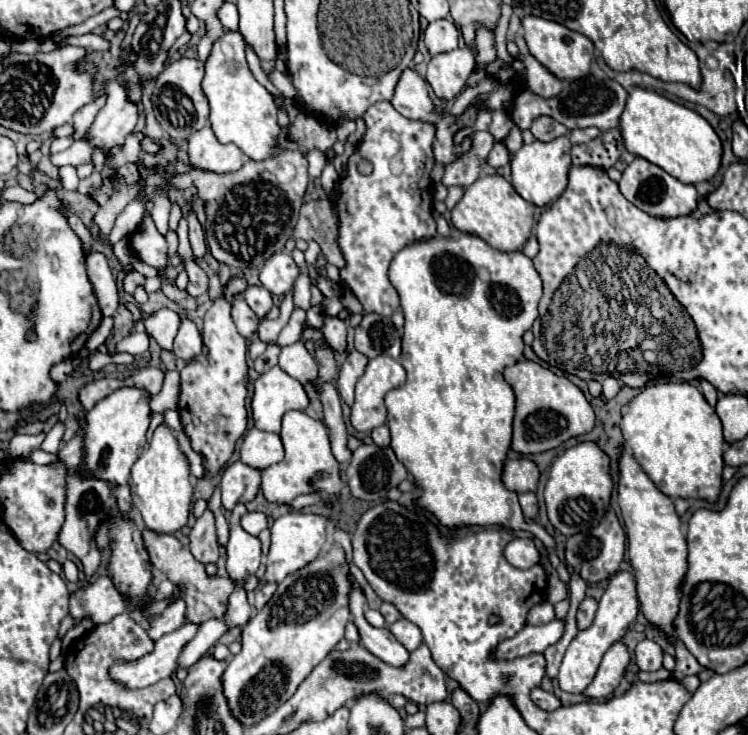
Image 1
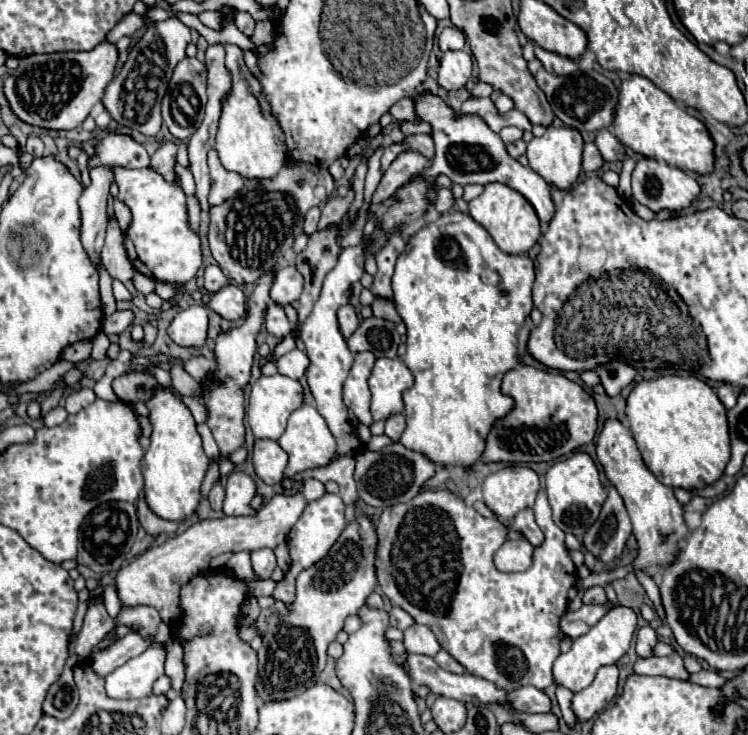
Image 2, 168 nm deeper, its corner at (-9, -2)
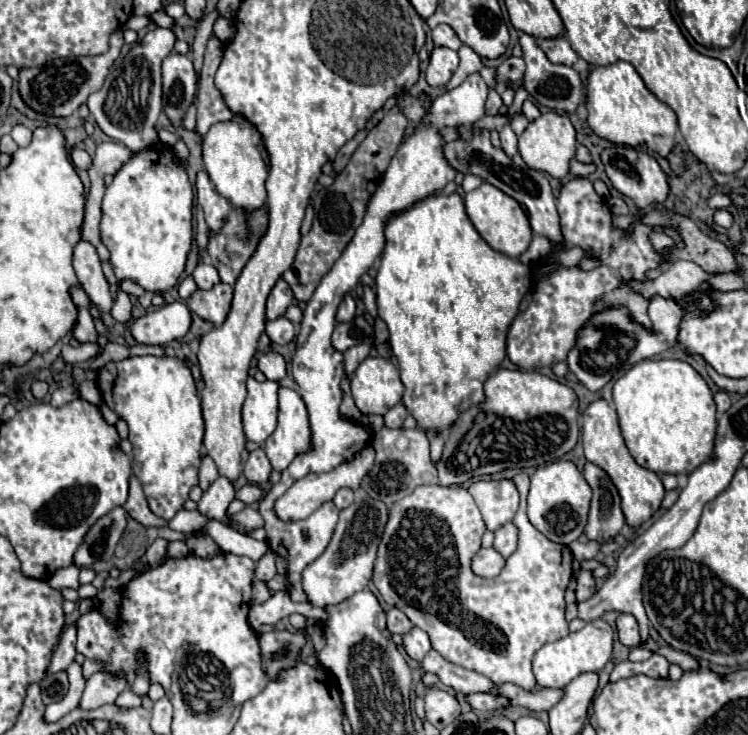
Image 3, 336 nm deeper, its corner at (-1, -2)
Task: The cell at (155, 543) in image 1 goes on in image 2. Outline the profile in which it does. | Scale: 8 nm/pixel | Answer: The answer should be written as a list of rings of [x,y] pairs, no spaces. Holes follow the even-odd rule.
[[[143,497],[139,499],[137,511],[139,511],[139,523],[141,523],[141,527],[143,527],[149,535],[153,535],[153,537],[157,537],[157,535],[161,535],[161,533],[173,533],[173,527],[177,527],[177,523],[159,519],[153,511],[149,511],[149,507],[147,507],[147,503],[145,503]]]

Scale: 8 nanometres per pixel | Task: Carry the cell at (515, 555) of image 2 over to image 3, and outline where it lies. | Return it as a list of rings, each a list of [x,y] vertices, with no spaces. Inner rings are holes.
[[[493,547],[479,549],[471,561],[471,569],[479,577],[495,577],[501,573],[503,567],[505,567],[505,559],[501,559],[501,555],[493,551]]]

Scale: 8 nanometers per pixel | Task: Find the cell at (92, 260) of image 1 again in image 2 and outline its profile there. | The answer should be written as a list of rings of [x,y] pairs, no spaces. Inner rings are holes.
[[[109,221],[107,225],[107,237],[105,237],[105,245],[101,249],[101,261],[105,265],[105,269],[109,271],[109,275],[113,279],[119,281],[129,281],[135,275],[135,267],[131,265],[127,251],[125,251],[125,243],[123,243],[123,231],[119,229],[117,221]]]

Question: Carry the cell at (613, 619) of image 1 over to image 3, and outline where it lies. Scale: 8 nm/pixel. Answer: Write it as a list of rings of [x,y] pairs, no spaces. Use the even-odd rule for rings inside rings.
[[[595,619],[589,621],[577,633],[569,633],[567,637],[555,643],[545,643],[533,655],[533,675],[539,687],[553,687],[553,689],[565,687],[581,673],[603,669],[605,663],[611,659],[611,651],[613,651],[613,629],[603,619]]]

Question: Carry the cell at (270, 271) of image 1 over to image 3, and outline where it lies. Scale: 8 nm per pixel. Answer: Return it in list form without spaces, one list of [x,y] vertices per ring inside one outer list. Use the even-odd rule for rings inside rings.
[[[279,279],[267,299],[267,321],[283,317],[291,303],[293,303],[293,291],[289,291],[289,285],[283,279]]]

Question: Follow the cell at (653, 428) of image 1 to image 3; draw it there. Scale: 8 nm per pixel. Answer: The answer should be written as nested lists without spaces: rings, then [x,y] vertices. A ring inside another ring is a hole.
[[[679,359],[639,361],[615,381],[613,401],[625,445],[641,467],[681,475],[711,459],[717,429],[715,401],[705,379],[689,363]]]

